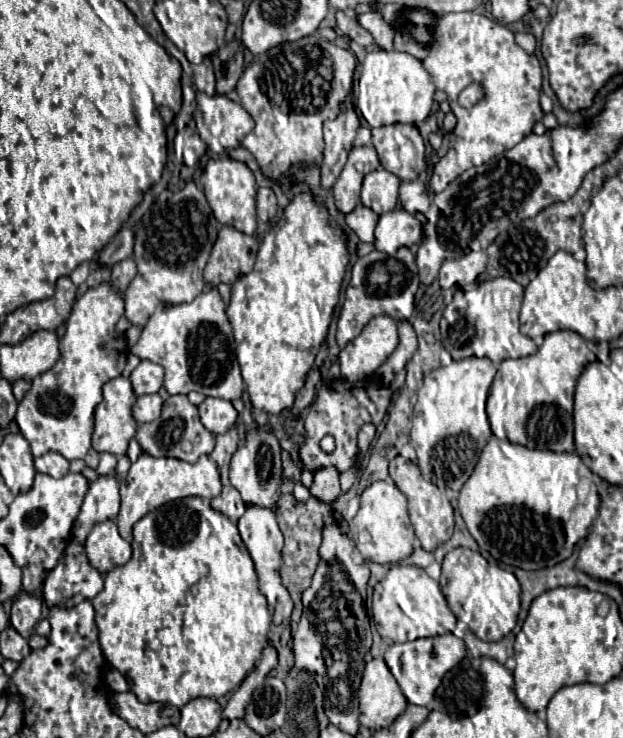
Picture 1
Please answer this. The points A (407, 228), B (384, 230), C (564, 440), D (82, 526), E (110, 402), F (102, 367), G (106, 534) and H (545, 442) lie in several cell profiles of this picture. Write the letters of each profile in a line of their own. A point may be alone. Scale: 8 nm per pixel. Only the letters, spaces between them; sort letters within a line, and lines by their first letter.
A B
C H
D
E
F
G

